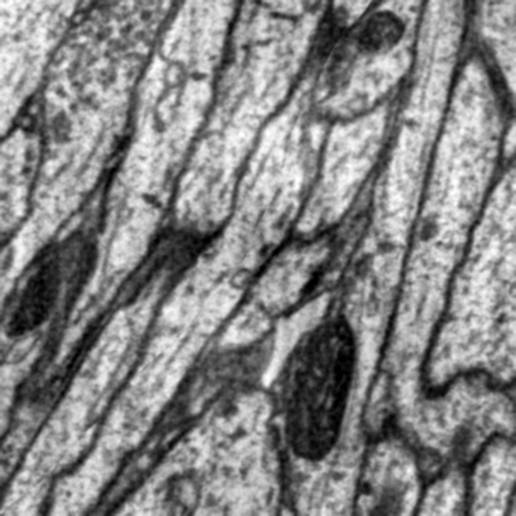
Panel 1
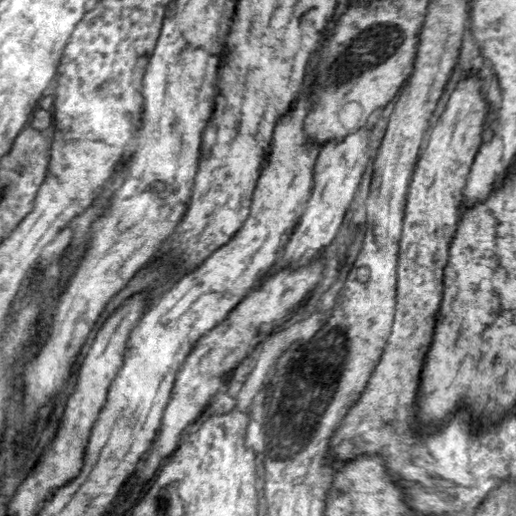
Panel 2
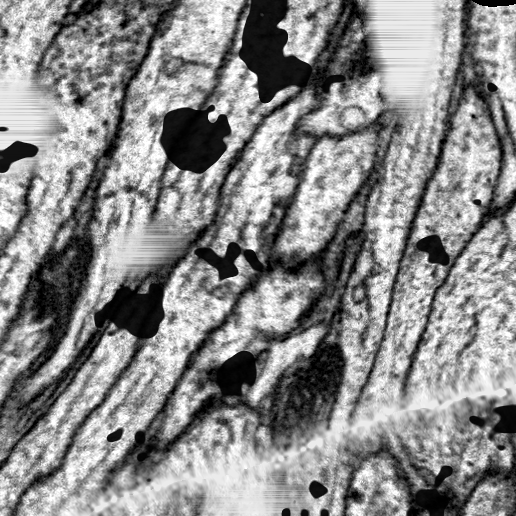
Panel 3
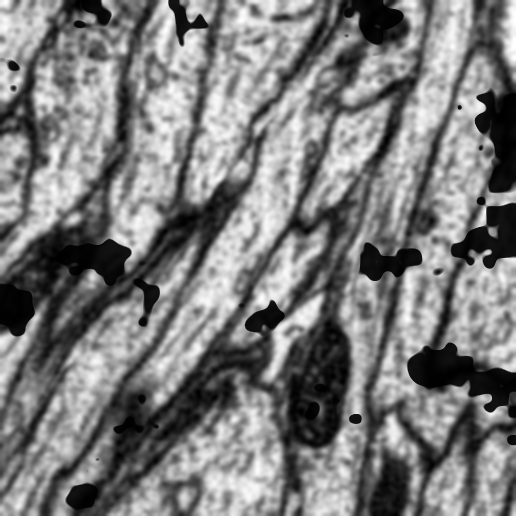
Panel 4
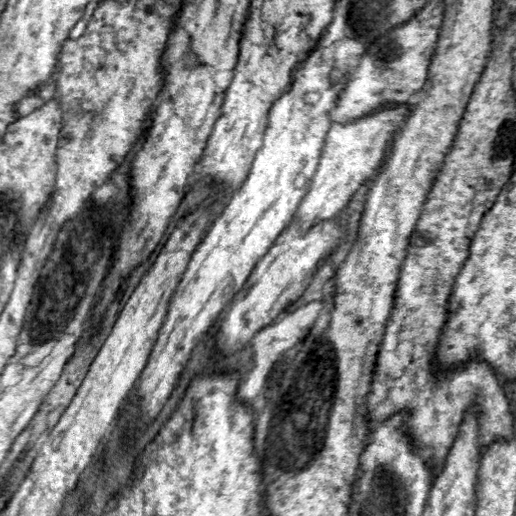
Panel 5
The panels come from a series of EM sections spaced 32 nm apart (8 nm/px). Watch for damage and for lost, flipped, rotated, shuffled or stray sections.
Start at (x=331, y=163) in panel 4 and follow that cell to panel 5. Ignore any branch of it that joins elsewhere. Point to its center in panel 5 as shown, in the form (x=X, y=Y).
(x=352, y=154)

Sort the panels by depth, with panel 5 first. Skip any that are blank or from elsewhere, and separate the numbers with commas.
5, 4, 1, 3, 2

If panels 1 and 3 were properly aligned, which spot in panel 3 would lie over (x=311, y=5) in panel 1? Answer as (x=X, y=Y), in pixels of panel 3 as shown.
(x=326, y=0)

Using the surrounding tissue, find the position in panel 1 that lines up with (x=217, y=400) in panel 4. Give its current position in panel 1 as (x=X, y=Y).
(x=216, y=396)

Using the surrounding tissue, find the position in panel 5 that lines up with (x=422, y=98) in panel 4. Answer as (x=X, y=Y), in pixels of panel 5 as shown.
(x=423, y=125)

